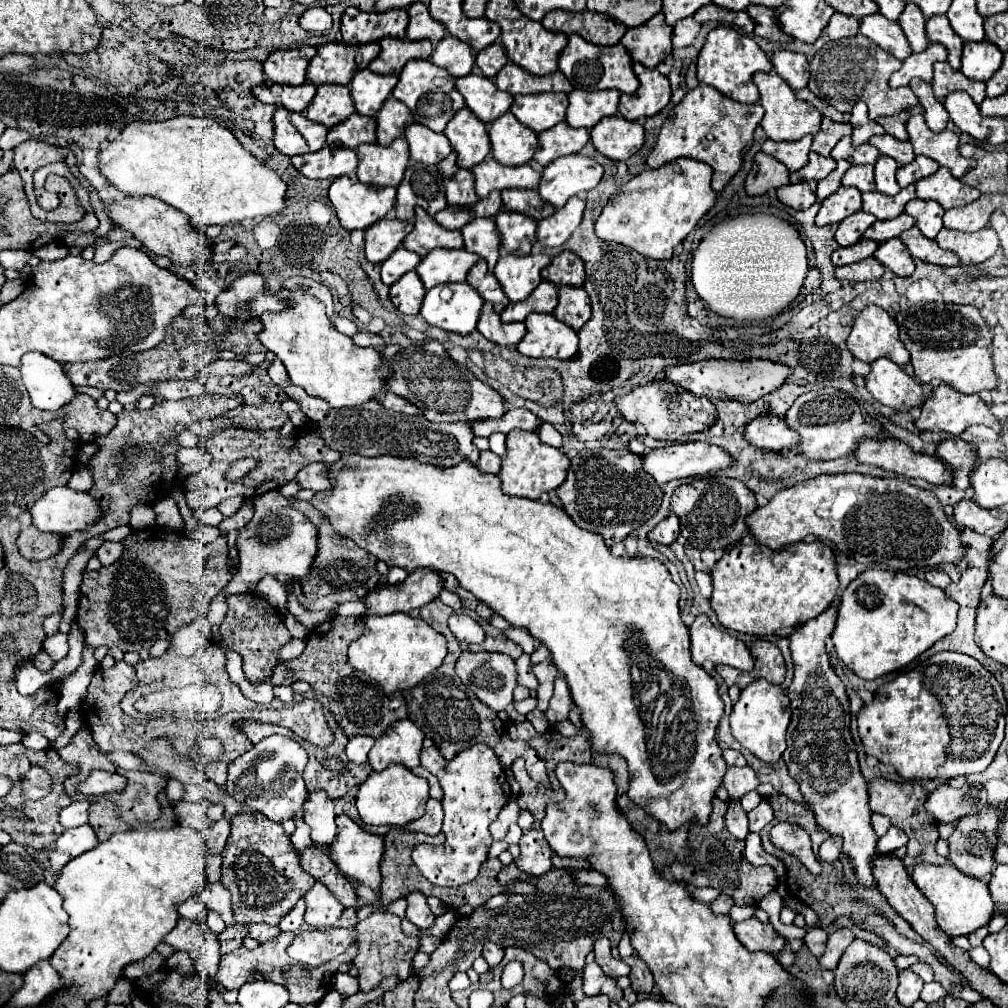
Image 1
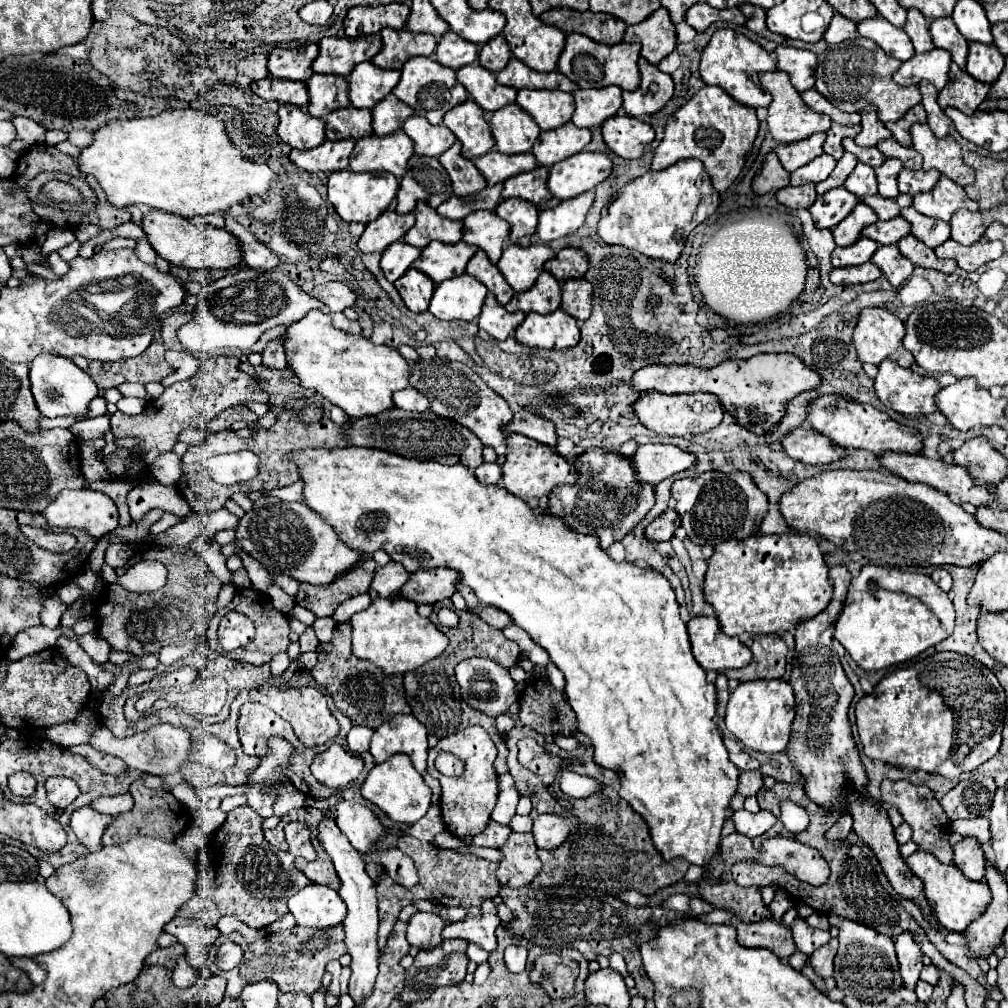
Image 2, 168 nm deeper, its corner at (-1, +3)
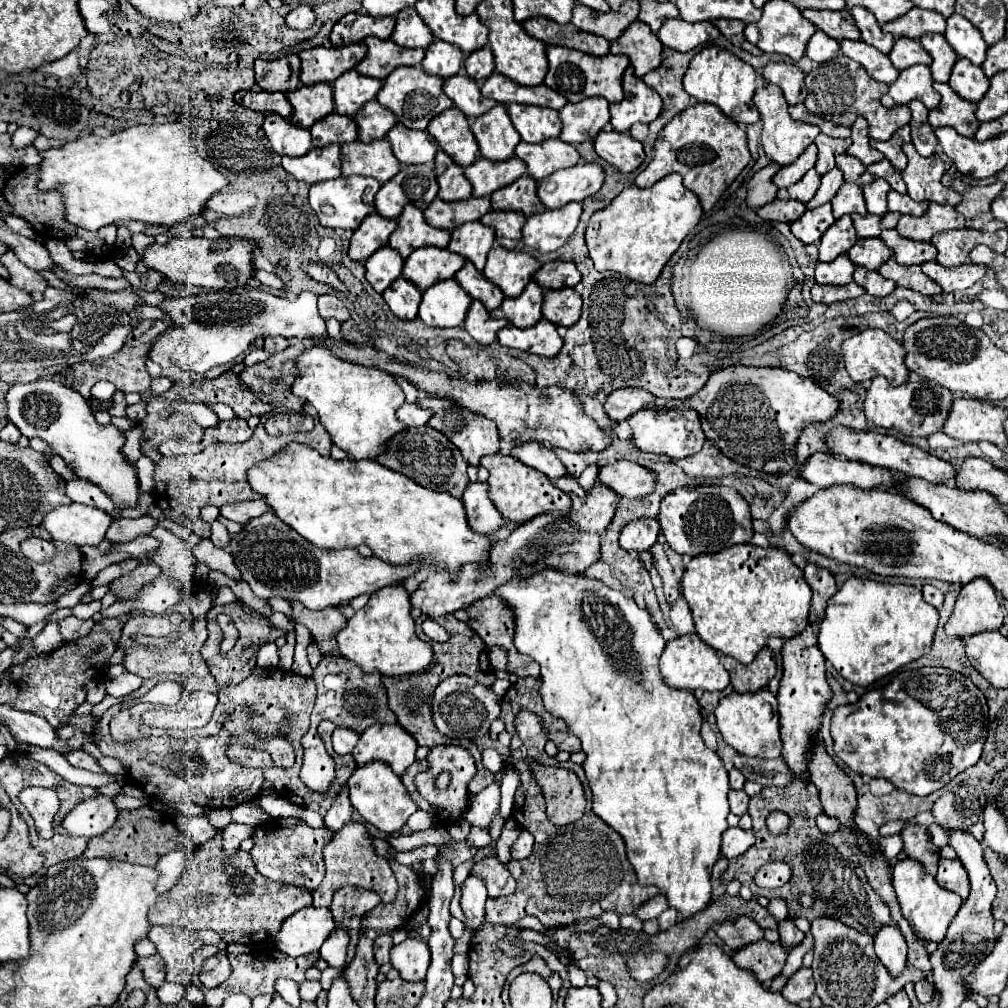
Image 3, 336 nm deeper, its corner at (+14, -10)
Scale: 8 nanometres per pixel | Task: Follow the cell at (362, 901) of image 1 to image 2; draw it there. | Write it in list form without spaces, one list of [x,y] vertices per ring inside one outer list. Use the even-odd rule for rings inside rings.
[[[324,809],[324,819],[318,823],[318,841],[324,847],[326,855],[332,859],[336,873],[342,881],[340,885],[340,897],[344,899],[348,913],[344,919],[344,929],[346,929],[346,945],[348,953],[352,957],[350,969],[350,995],[356,1003],[360,1003],[374,987],[376,975],[378,975],[378,945],[376,945],[376,933],[378,933],[378,897],[376,897],[376,883],[370,879],[366,873],[366,865],[360,857],[360,853],[350,845],[350,841],[340,833],[336,825],[336,817],[332,815],[330,809]]]

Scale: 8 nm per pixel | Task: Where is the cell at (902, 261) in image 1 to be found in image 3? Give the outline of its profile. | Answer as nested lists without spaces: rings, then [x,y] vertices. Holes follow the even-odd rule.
[[[855,268],[853,282],[863,286],[867,290],[867,294],[879,296],[879,298],[883,298],[883,296],[887,296],[889,292],[895,290],[895,282],[893,280],[881,278],[879,272],[871,272],[871,270],[865,270],[865,268]]]

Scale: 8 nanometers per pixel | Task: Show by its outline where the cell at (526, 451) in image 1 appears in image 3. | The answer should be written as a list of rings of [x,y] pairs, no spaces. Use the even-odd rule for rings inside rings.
[[[493,454],[493,456],[485,456],[481,458],[481,466],[485,466],[489,470],[489,498],[495,504],[495,508],[503,514],[503,518],[523,524],[527,520],[531,520],[537,514],[545,514],[545,512],[567,512],[571,508],[571,498],[561,492],[557,486],[551,484],[549,478],[545,478],[545,474],[541,474],[539,470],[533,470],[529,466],[525,466],[523,462],[519,462],[513,456],[503,456],[503,454]]]

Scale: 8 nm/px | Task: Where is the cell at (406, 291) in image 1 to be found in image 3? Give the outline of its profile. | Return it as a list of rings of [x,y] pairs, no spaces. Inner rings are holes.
[[[401,276],[401,278],[397,278],[397,282],[393,282],[393,286],[389,286],[383,292],[383,298],[397,318],[413,320],[417,316],[417,308],[421,302],[421,290],[417,290],[417,286],[413,286],[413,282],[409,282]]]

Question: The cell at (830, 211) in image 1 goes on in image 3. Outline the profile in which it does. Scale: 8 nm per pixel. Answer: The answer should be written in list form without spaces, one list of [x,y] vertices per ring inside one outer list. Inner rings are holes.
[[[823,204],[815,210],[805,210],[805,214],[791,224],[791,232],[805,244],[815,244],[825,230],[835,222],[831,204]]]

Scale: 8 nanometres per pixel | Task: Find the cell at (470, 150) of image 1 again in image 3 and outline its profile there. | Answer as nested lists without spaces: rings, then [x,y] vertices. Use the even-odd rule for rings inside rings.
[[[457,108],[443,110],[437,114],[429,126],[427,132],[435,136],[439,146],[459,164],[459,166],[469,166],[477,160],[479,156],[479,146],[475,142],[475,136],[469,130],[469,122],[465,114]]]

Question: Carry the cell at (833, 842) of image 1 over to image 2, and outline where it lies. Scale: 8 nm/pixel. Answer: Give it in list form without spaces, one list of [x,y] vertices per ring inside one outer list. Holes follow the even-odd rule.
[[[846,813],[826,831],[826,837],[828,837],[828,841],[842,841],[848,837],[850,831],[852,831],[852,817],[850,817],[850,813]]]

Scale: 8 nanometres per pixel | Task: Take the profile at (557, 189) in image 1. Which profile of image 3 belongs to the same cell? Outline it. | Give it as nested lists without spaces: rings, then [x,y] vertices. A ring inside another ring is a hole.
[[[579,162],[571,168],[565,170],[557,170],[551,176],[547,176],[545,180],[539,182],[539,200],[547,206],[547,208],[561,208],[569,202],[581,202],[593,194],[597,194],[597,190],[603,186],[603,168],[599,164],[587,164],[587,162]]]

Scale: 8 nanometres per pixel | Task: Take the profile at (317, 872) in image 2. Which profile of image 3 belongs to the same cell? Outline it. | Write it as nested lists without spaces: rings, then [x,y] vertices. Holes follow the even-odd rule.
[[[275,818],[259,824],[253,832],[255,846],[251,850],[253,862],[257,870],[279,882],[279,884],[293,884],[293,886],[305,886],[307,890],[315,890],[323,876],[325,876],[325,864],[321,848],[325,842],[329,842],[333,832],[329,828],[311,828],[299,818]]]

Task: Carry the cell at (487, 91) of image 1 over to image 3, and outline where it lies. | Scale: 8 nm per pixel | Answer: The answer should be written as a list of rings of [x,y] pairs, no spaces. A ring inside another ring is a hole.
[[[455,74],[443,82],[443,92],[453,100],[453,104],[469,118],[477,118],[491,110],[497,102],[485,98],[479,90],[479,84],[473,82],[467,74]]]

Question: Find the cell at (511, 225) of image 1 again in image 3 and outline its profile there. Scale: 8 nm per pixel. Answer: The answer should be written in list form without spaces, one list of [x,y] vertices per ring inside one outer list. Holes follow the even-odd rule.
[[[493,210],[481,216],[481,222],[495,228],[497,242],[503,248],[513,250],[521,240],[521,228],[525,224],[525,216],[519,212],[509,212],[509,210],[501,210],[501,212]]]

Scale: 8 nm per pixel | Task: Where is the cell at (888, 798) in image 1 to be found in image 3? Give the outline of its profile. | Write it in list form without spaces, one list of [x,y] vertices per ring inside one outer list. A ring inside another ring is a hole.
[[[909,822],[909,826],[901,832],[901,838],[907,856],[921,862],[929,874],[935,874],[939,862],[939,848],[931,844],[925,828],[915,822]]]

